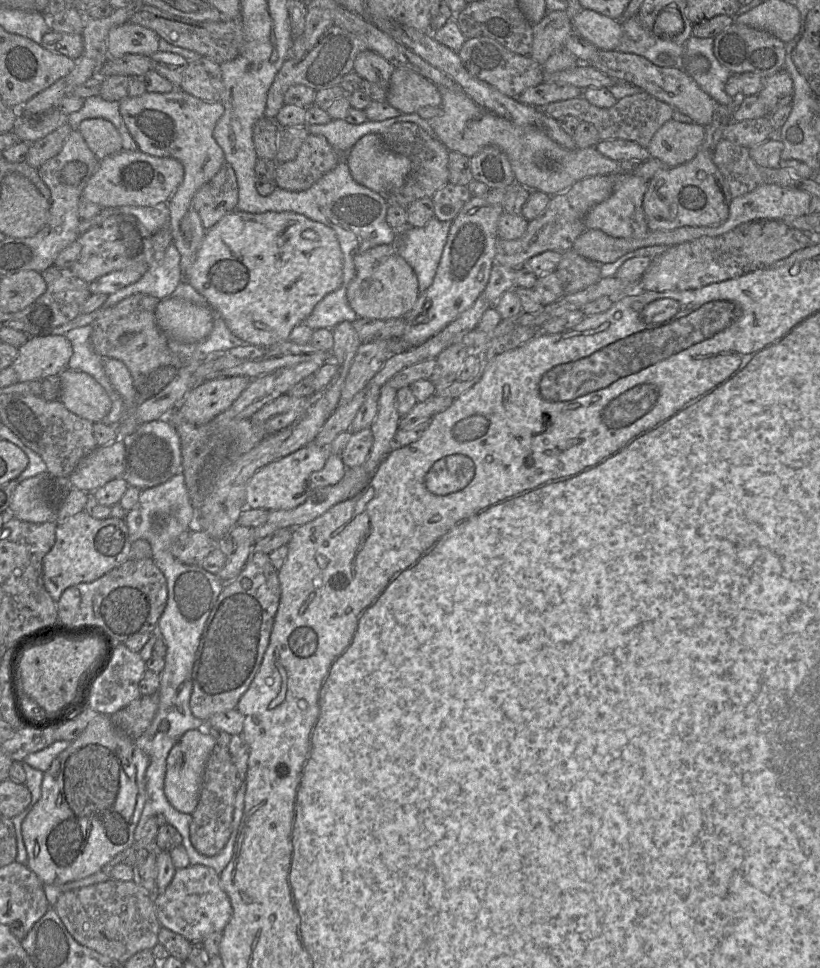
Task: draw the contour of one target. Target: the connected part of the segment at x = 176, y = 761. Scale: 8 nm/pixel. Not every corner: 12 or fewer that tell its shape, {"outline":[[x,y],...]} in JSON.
{"outline":[[189,730],[170,750],[164,792],[179,812],[199,802],[216,745]]}

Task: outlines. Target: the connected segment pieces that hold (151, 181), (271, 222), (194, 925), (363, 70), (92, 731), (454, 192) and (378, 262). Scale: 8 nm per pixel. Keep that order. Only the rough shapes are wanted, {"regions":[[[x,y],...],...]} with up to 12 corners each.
{"regions":[[[139,149],[100,161],[81,197],[101,208],[167,203],[183,165]],[[234,210],[186,281],[245,344],[287,340],[342,283],[324,224]],[[176,869],[153,896],[161,926],[190,942],[233,913],[220,875]],[[371,49],[360,52],[353,70],[388,84],[397,66]],[[97,714],[22,823],[44,885],[134,843],[148,755]],[[447,183],[431,197],[434,217],[451,222],[472,197]],[[393,245],[354,258],[346,298],[358,318],[402,318],[420,293]]]}

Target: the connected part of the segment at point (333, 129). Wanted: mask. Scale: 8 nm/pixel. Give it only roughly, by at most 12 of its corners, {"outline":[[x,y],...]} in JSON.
{"outline":[[417,113],[357,125],[345,119],[306,126],[347,153],[364,135],[383,135],[399,122],[413,122],[436,137],[429,121]]}

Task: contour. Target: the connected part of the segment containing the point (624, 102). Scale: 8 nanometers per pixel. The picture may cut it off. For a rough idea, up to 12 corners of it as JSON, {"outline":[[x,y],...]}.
{"outline":[[643,91],[596,107],[583,96],[552,102],[555,119],[594,125],[600,140],[645,148],[675,112]]}

